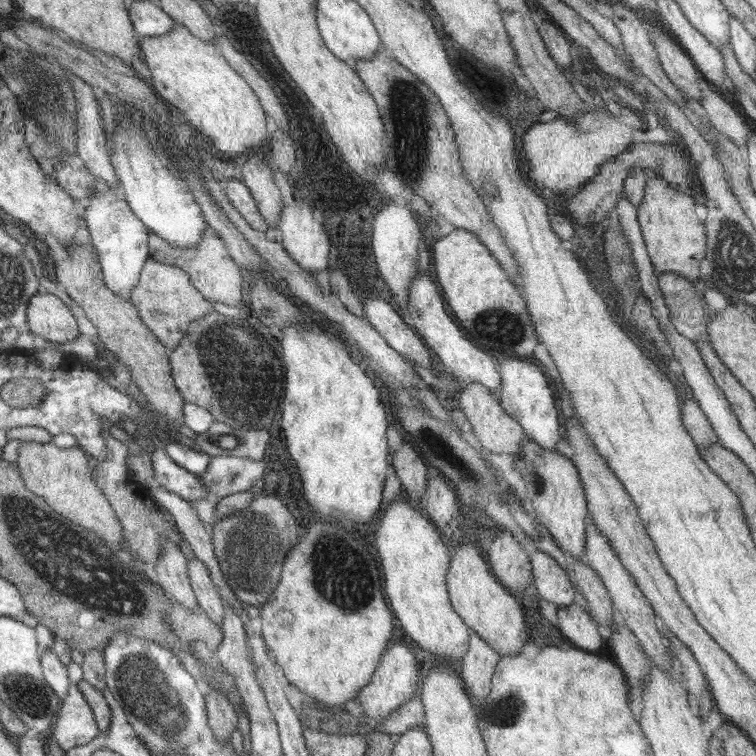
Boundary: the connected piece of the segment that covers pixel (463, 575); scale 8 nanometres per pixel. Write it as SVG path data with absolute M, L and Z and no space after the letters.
M463 544L455 548L453 564L449 570L449 592L455 610L461 614L463 622L481 636L491 648L497 648L497 652L505 656L517 656L521 654L521 648L529 640L527 624L525 624L525 610L517 602L511 590L501 584L501 580L493 574L493 568L489 566L489 558L483 558L487 554L481 554L475 544Z

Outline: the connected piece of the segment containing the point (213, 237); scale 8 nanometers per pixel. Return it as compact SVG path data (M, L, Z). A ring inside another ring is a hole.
M209 226L209 230L205 232L205 240L197 248L177 248L171 242L163 240L159 234L153 234L153 232L151 232L151 238L149 238L149 246L151 246L153 260L157 260L161 264L167 262L171 266L177 266L177 268L183 268L185 272L189 272L189 276L193 276L193 284L197 286L197 290L211 304L223 302L227 306L243 306L245 278L241 274L241 266L233 258L229 244L219 236L219 232L215 228Z

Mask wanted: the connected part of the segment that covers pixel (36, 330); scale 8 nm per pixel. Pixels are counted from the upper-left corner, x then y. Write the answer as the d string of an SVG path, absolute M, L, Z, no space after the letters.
M39 292L29 304L31 332L53 344L67 344L79 336L79 324L69 306L49 292Z

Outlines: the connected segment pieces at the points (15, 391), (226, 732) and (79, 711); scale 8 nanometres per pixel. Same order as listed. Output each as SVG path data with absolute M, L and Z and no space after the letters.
M19 378L19 380L11 380L9 384L5 384L5 388L1 390L1 396L7 404L15 408L29 408L35 404L43 404L49 392L43 380Z
M211 692L207 696L207 708L209 708L209 722L211 722L217 738L223 744L229 744L231 732L239 724L239 716L235 712L237 706L231 702L229 696L225 696L221 692Z
M73 684L69 696L63 700L61 712L57 714L55 732L51 738L67 752L89 746L93 740L97 740L97 736L101 736L101 726L93 706L85 698L85 692L79 688L79 684Z

